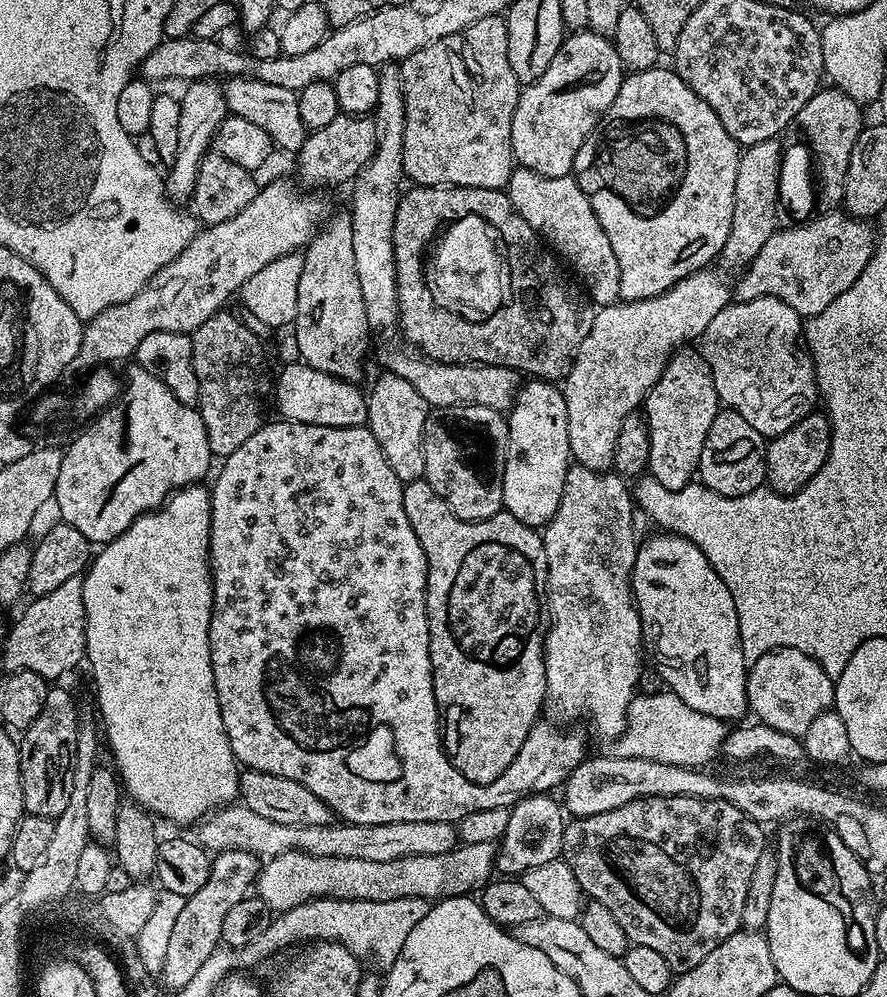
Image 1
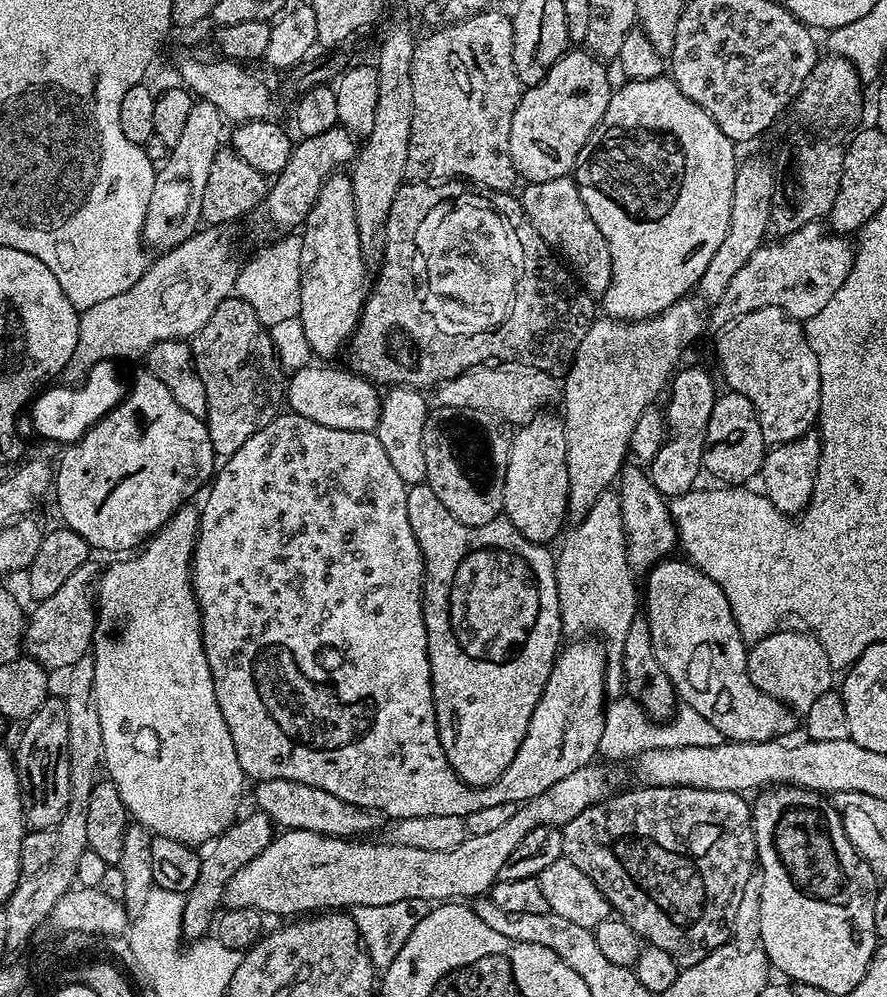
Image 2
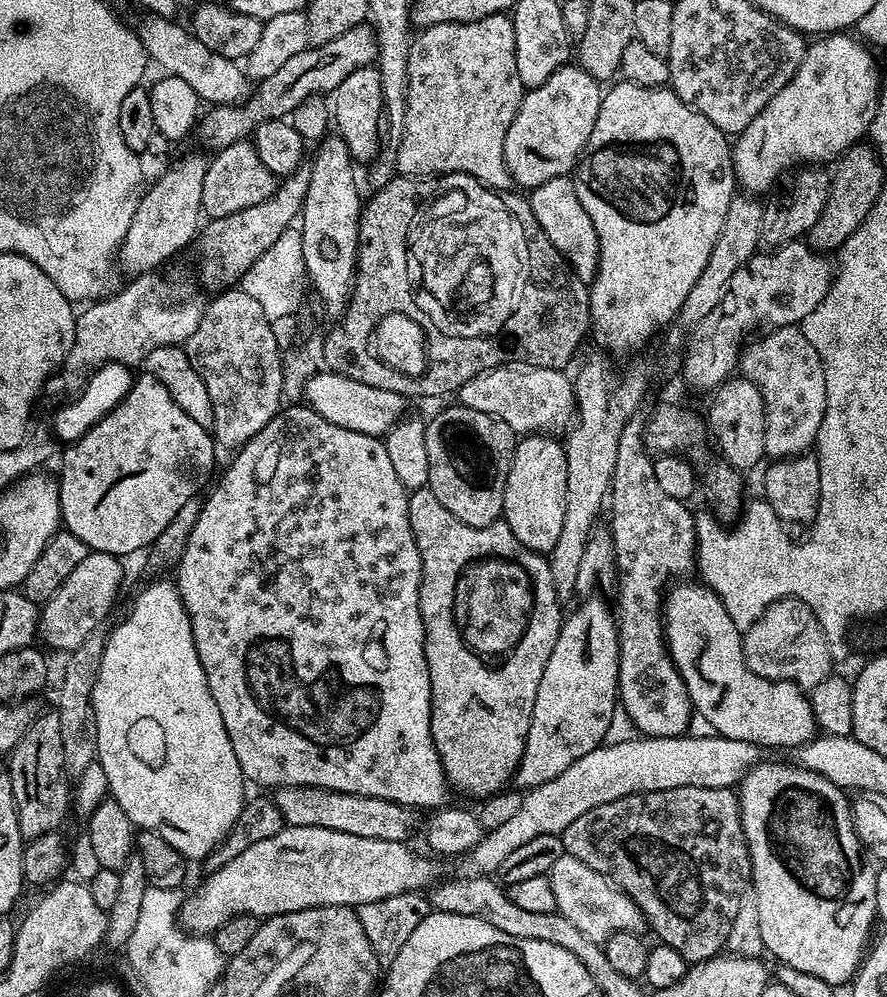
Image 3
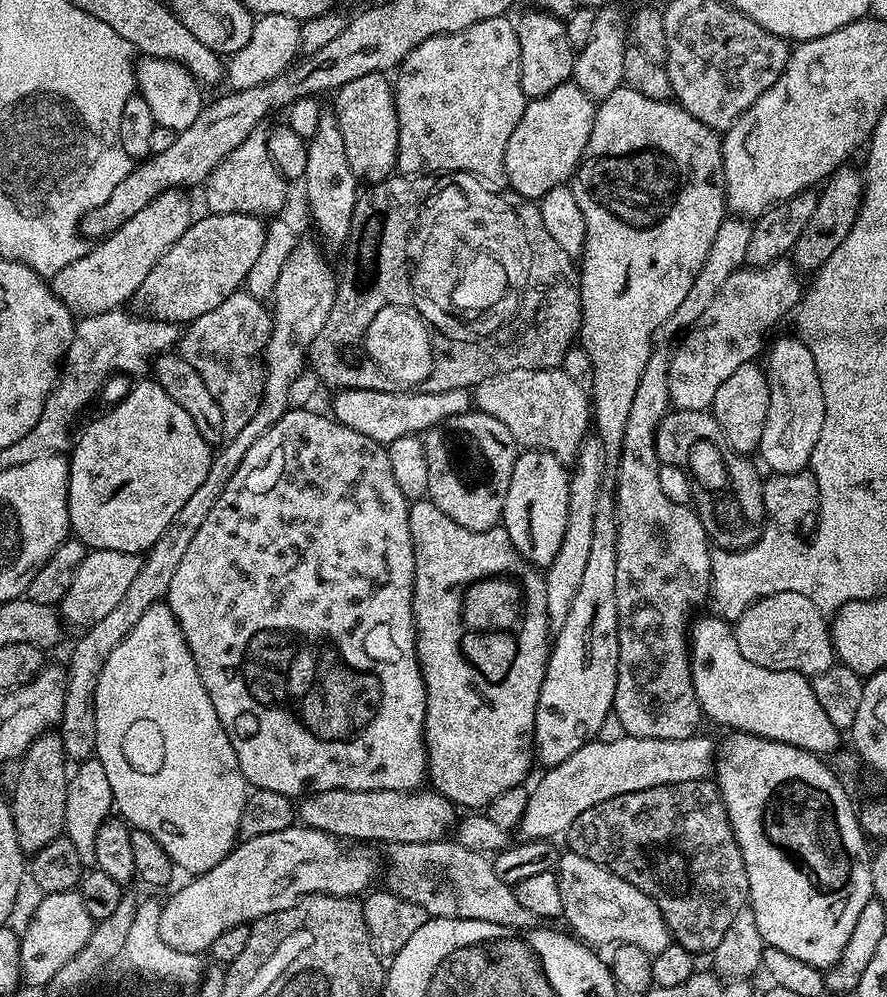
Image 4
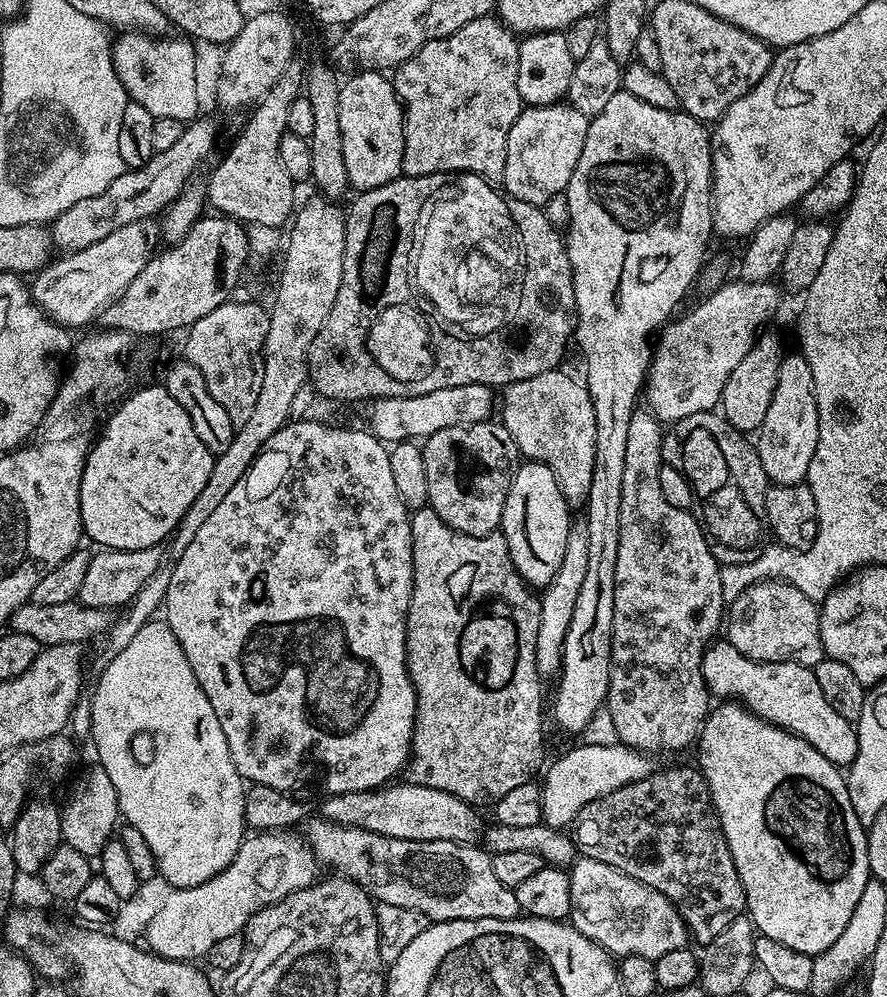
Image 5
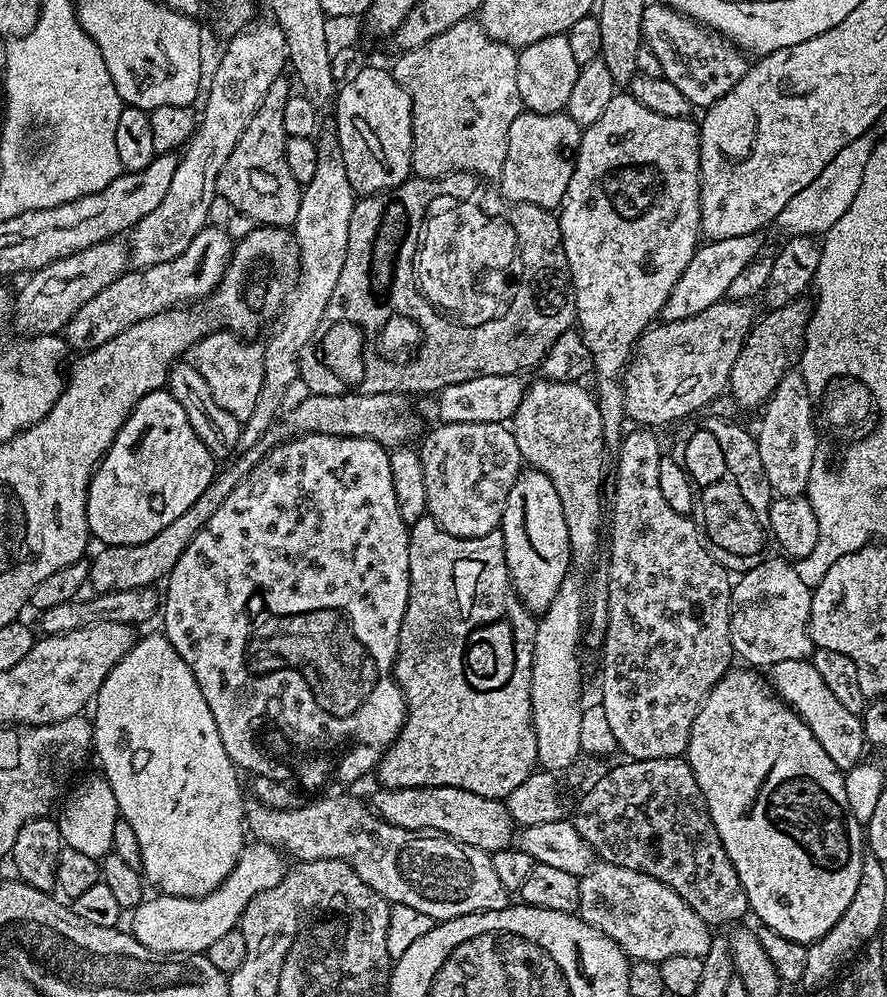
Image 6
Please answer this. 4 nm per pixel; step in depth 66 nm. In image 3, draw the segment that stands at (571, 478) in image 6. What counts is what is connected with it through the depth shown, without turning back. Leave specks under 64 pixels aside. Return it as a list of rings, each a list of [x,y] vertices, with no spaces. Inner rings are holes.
[[[522,362],[500,364],[470,378],[470,382],[461,386],[458,399],[463,407],[506,422],[514,433],[560,434],[571,425],[576,414],[573,381],[564,375],[559,368],[530,368]]]

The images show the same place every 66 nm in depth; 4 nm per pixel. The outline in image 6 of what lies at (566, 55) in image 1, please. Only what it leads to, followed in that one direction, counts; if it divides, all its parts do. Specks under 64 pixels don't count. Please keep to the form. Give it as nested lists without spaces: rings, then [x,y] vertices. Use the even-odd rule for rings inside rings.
[[[522,110],[510,125],[506,146],[506,166],[502,166],[502,174],[498,181],[500,195],[513,204],[533,204],[549,210],[559,209],[562,198],[566,194],[566,186],[570,186],[570,174],[574,174],[576,153],[580,150],[581,131],[580,124],[574,122],[574,118],[570,118],[567,111],[534,114]]]

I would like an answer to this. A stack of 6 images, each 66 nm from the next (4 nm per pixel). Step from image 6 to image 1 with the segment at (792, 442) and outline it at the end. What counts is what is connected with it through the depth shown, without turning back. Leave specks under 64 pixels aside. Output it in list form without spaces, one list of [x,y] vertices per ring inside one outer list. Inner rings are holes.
[[[773,296],[729,302],[718,315],[710,318],[710,326],[700,335],[698,351],[706,358],[714,374],[714,390],[718,390],[721,405],[742,414],[758,434],[771,438],[786,434],[790,426],[802,422],[818,404],[816,367],[802,343],[802,318],[786,302]]]

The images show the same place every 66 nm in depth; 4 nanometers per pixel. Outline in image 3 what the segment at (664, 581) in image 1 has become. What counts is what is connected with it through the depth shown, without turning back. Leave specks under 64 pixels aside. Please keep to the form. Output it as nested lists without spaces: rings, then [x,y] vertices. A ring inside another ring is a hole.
[[[680,582],[667,589],[666,595],[662,600],[662,615],[664,617],[664,638],[668,642],[668,652],[672,656],[672,661],[678,670],[678,674],[682,676],[682,682],[686,684],[686,690],[692,699],[695,715],[702,717],[705,724],[714,726],[717,736],[725,736],[731,740],[737,740],[738,742],[750,742],[751,744],[756,744],[761,750],[768,750],[768,748],[789,748],[789,750],[795,750],[799,748],[800,745],[808,743],[809,740],[817,735],[818,729],[816,719],[812,713],[812,701],[806,695],[805,689],[800,688],[796,684],[786,682],[785,680],[767,680],[751,672],[744,661],[744,642],[743,639],[741,639],[742,634],[734,626],[734,622],[730,622],[730,614],[726,614],[726,606],[722,606],[718,594],[711,592],[703,583],[688,583],[692,582]]]

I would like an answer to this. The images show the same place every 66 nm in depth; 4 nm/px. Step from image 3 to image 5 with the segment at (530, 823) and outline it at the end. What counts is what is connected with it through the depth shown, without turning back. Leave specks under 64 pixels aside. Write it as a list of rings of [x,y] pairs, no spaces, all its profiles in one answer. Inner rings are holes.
[[[617,742],[614,746],[590,746],[581,743],[565,756],[560,756],[543,773],[540,789],[540,815],[543,823],[551,828],[567,829],[577,814],[594,798],[600,798],[630,782],[638,782],[654,771],[653,757],[647,752],[627,748]]]

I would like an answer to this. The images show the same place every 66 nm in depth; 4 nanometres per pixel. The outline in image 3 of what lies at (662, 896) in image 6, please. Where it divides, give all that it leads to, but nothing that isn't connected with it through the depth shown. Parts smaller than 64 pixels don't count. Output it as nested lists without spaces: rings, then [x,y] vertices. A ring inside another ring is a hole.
[[[565,854],[558,858],[558,862],[554,862],[547,877],[554,889],[556,911],[574,922],[574,926],[578,926],[586,938],[603,942],[619,932],[640,934],[645,931],[646,921],[640,913],[640,907],[612,881],[598,874],[598,870],[590,870],[586,862],[578,862],[578,858]]]

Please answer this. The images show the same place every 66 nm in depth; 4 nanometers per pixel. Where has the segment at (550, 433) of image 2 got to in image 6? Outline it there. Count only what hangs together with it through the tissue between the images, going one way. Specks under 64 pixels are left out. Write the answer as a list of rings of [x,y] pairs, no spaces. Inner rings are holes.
[[[536,468],[521,471],[519,480],[506,498],[502,531],[506,566],[514,590],[520,595],[520,601],[533,614],[546,611],[550,602],[554,602],[554,594],[558,594],[558,586],[562,586],[562,578],[566,578],[573,567],[570,534],[566,534],[566,518],[562,518],[562,502],[558,502],[558,490],[554,490],[554,482],[550,482],[548,475]]]

